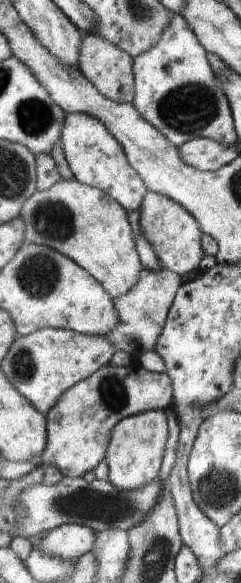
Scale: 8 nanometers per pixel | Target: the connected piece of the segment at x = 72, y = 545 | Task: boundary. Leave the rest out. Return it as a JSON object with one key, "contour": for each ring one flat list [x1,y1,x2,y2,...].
{"contour":[[70,523,48,532,43,542,34,549,73,561,94,551,96,545,94,530,80,523]]}

